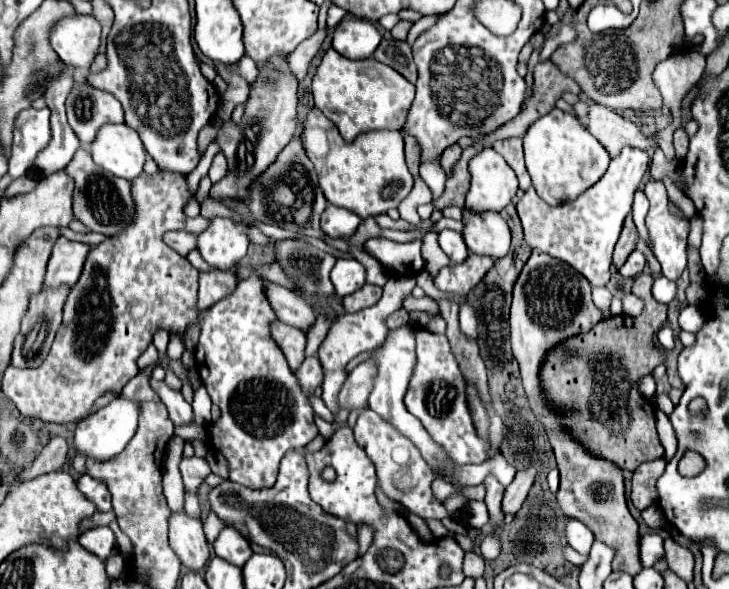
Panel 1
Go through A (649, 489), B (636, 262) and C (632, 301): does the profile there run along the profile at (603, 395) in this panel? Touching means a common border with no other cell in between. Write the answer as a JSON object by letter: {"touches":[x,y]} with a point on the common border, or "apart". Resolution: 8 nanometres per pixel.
{"A":{"touches":[647,461]},"B":{"touches":[638,275]},"C":{"touches":[641,310]}}

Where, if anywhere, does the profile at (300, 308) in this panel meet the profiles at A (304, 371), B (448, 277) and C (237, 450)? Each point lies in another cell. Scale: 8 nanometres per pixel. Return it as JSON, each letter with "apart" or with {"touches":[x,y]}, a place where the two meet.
{"A":"apart","B":"apart","C":{"touches":[267,299]}}

